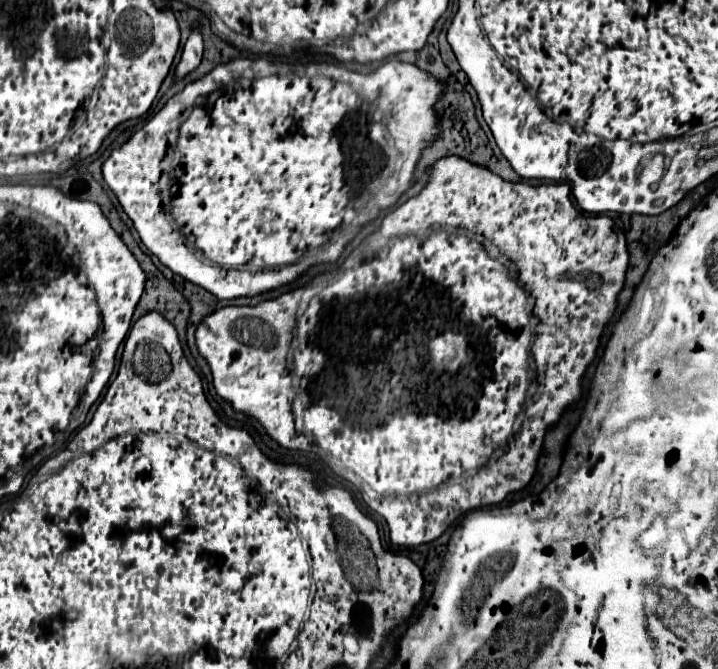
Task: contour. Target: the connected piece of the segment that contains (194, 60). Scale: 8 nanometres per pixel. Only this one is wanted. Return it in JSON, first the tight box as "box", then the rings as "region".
{"box":[176,25,204,79],"region":[[[194,25],[192,31],[190,31],[190,37],[184,45],[184,51],[182,51],[182,59],[176,67],[176,79],[182,79],[184,75],[188,75],[190,71],[194,71],[200,61],[202,61],[202,51],[204,51],[204,41],[202,41],[202,33],[200,33],[200,27]]]}

